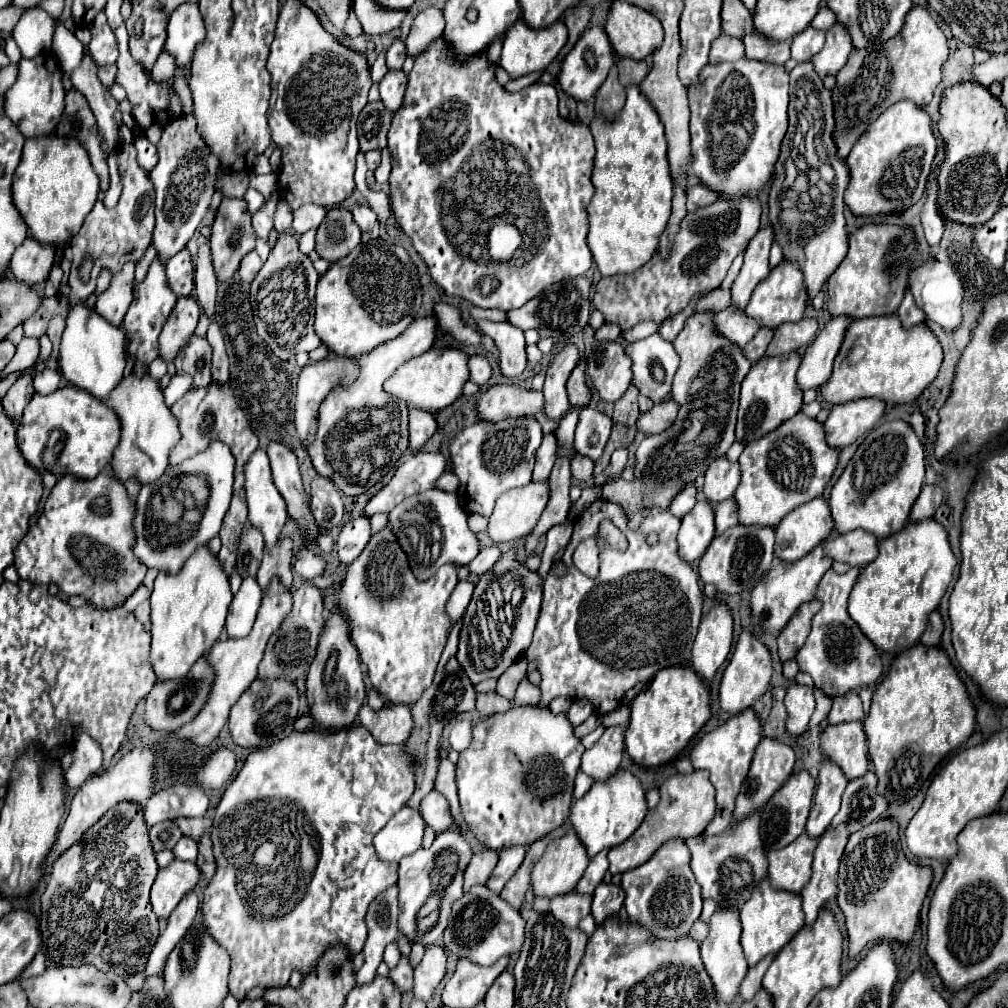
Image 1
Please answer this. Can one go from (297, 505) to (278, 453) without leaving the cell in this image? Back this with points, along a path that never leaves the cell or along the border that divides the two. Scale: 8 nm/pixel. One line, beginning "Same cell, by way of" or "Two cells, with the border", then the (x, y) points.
Same cell, by way of (282, 479)

